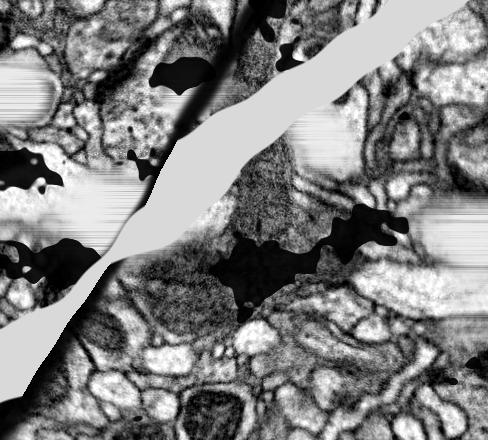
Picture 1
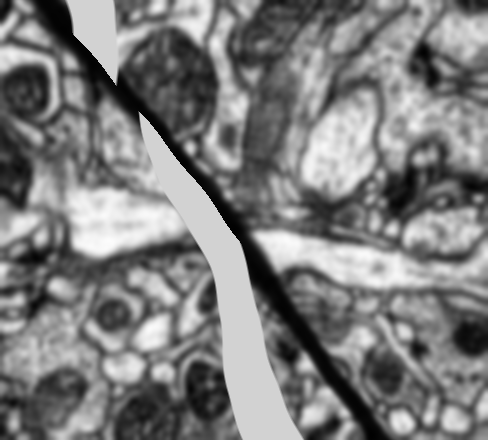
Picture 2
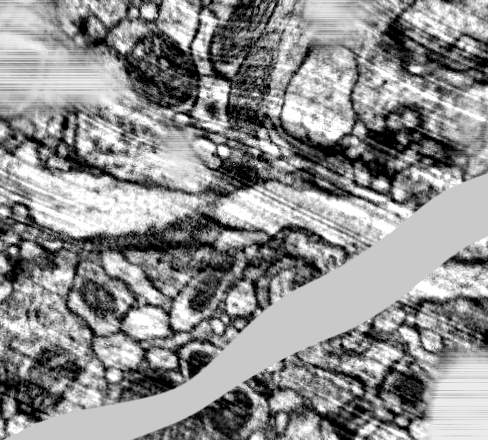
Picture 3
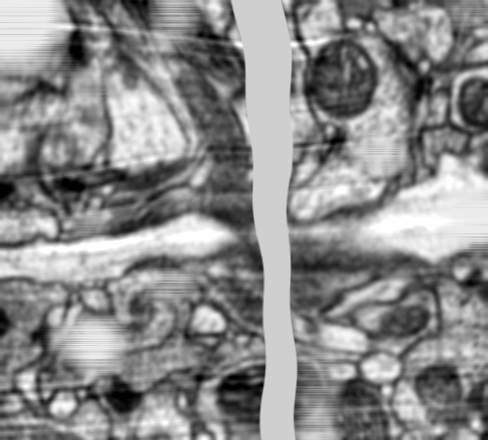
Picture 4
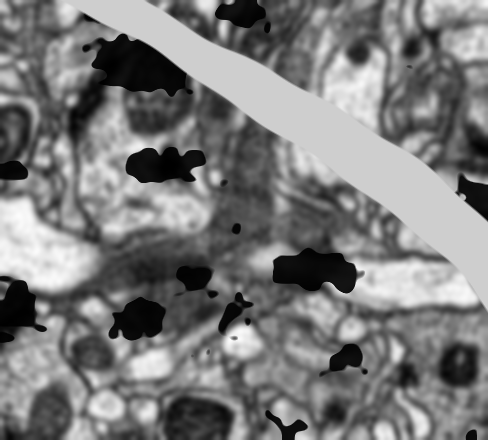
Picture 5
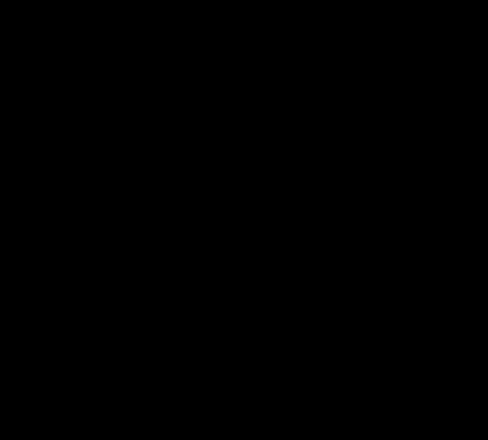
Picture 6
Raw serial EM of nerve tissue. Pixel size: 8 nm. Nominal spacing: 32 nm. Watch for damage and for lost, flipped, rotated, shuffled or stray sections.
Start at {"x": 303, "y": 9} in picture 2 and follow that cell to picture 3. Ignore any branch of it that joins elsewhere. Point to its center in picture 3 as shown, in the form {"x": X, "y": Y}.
{"x": 247, "y": 4}

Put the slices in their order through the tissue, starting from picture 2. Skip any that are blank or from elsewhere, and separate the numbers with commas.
2, 3, 4, 5, 1

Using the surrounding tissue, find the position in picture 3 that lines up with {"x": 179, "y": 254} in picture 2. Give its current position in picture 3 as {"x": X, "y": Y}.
{"x": 164, "y": 256}

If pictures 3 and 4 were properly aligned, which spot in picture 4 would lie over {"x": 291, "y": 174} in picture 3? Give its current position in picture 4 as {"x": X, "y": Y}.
{"x": 175, "y": 204}

